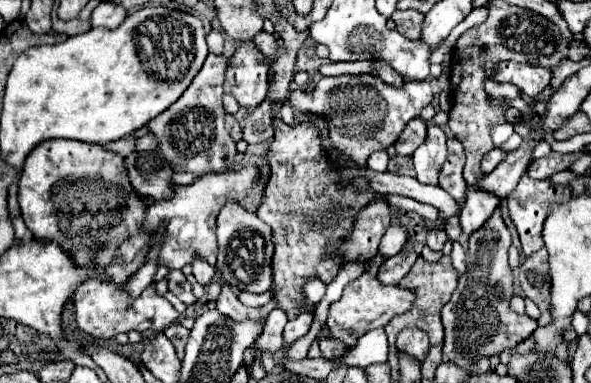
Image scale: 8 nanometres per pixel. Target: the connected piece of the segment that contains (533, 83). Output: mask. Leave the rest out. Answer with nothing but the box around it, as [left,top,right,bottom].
[492,61,552,97]

